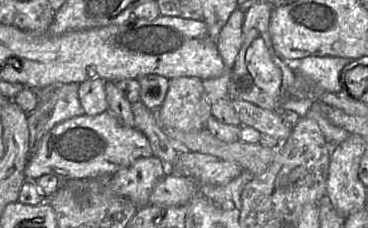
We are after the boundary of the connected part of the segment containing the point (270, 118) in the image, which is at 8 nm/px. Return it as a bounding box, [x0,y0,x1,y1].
[231,99,292,141]

